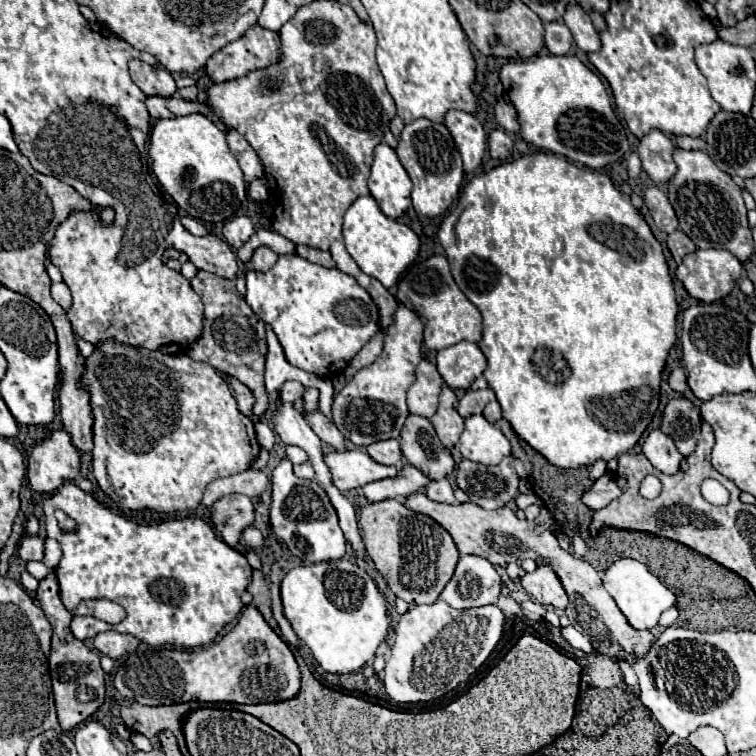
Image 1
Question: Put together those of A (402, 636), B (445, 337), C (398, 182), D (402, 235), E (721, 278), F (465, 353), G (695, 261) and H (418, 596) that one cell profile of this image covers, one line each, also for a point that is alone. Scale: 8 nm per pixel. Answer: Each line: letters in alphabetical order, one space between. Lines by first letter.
A
B
C
D
E G
F
H

